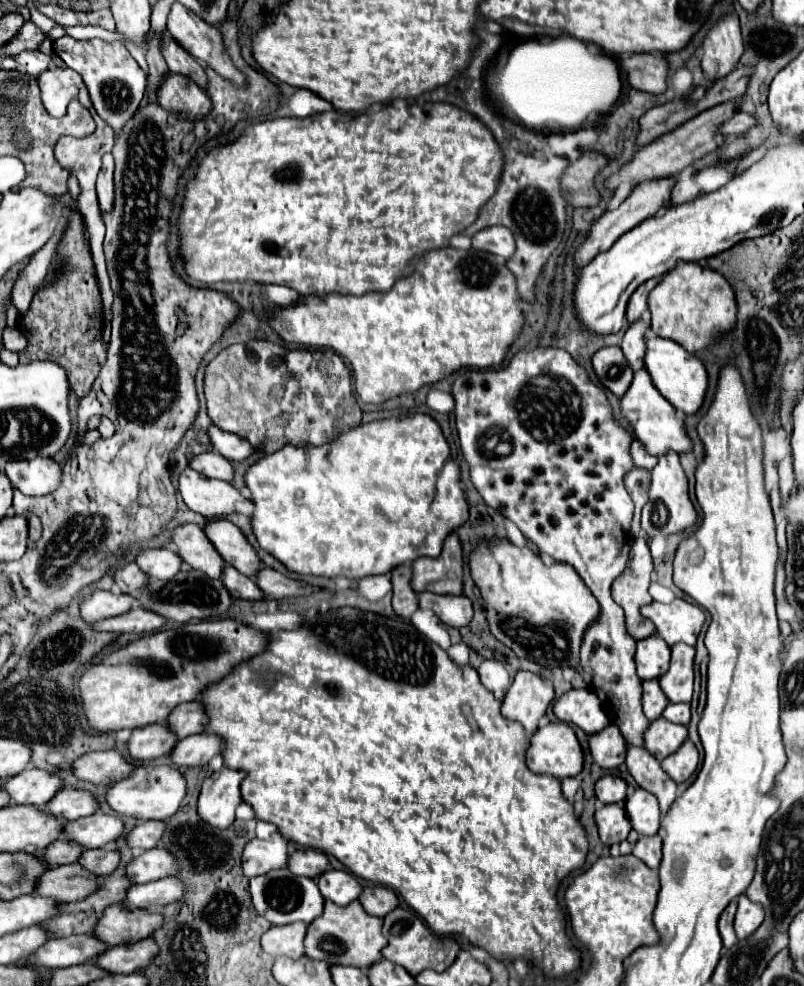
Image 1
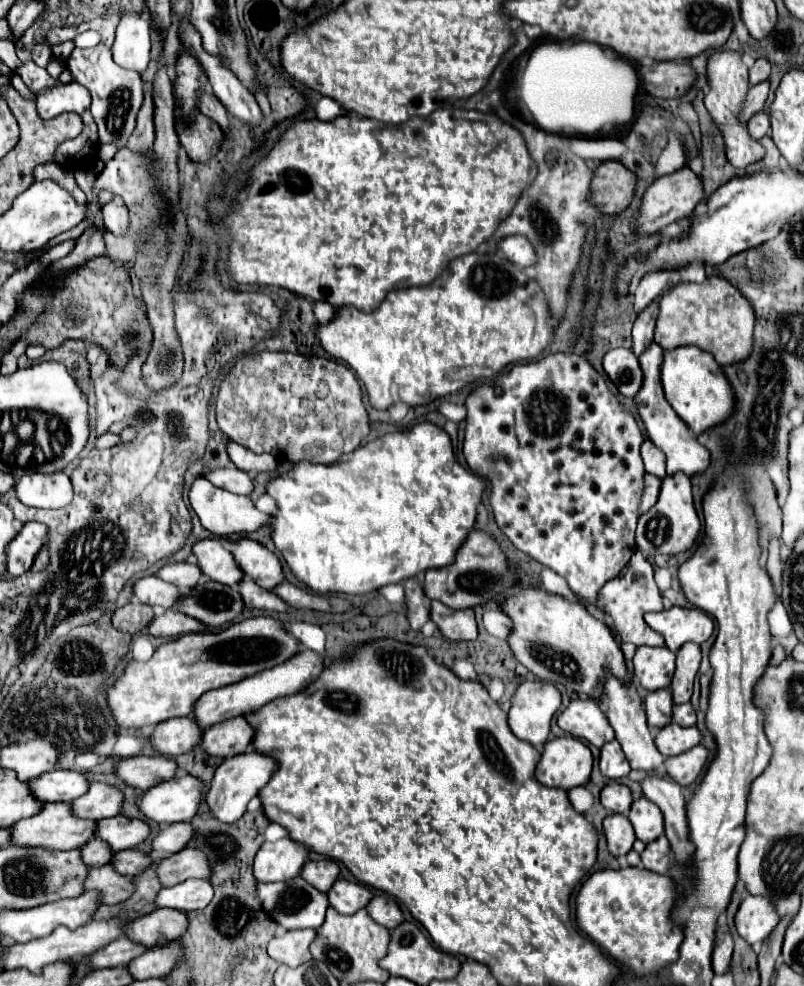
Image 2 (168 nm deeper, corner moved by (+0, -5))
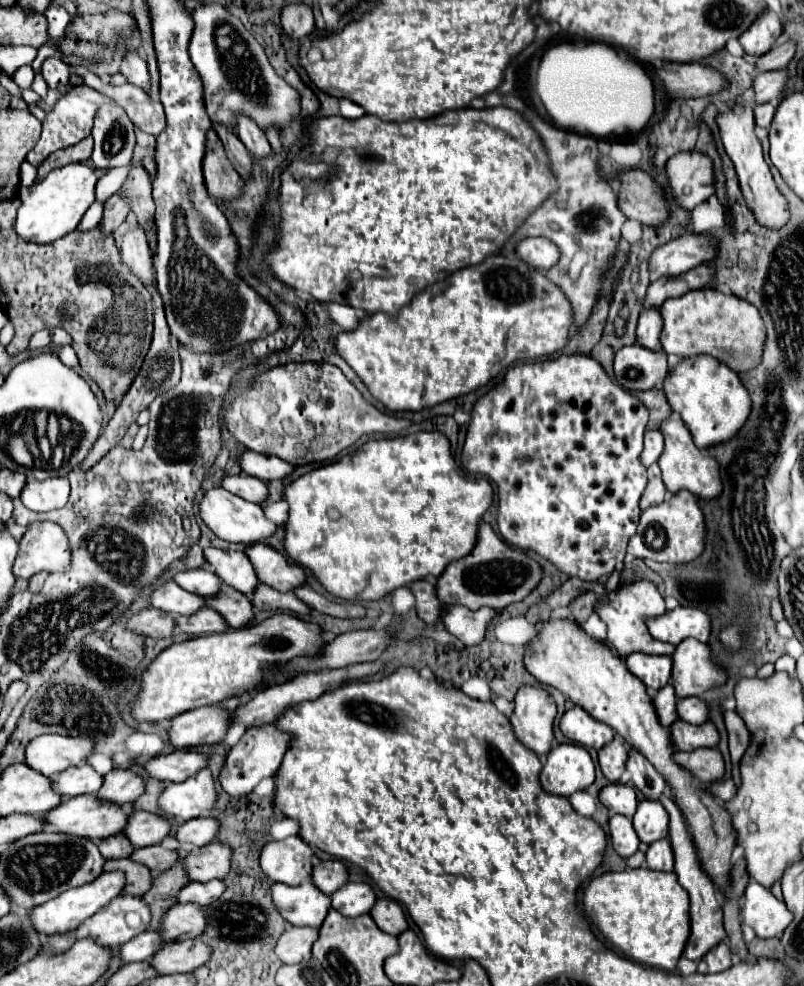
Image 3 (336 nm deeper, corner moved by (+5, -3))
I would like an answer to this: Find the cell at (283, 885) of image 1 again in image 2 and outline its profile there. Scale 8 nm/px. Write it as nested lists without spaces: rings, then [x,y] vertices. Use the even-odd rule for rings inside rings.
[[[300,875],[280,883],[258,883],[258,901],[266,915],[286,929],[318,929],[324,923],[324,913],[328,909],[328,897],[306,883]]]

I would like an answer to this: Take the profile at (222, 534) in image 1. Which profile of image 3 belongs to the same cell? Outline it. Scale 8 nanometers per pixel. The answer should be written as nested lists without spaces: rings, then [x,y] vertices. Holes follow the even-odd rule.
[[[265,543],[249,545],[245,553],[257,571],[259,581],[271,585],[273,589],[293,591],[295,587],[301,587],[307,579],[303,567],[289,563],[277,549]]]

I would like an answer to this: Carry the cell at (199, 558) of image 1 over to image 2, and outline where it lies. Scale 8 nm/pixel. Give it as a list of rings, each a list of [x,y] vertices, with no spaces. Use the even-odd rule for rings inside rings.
[[[200,539],[192,547],[192,555],[198,559],[200,571],[224,585],[234,585],[242,579],[242,571],[236,567],[232,553],[220,545],[218,539]]]

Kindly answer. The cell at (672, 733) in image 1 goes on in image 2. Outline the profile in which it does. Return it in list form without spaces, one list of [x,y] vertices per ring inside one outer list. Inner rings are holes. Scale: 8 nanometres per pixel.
[[[668,723],[656,735],[656,747],[664,757],[680,755],[694,745],[700,743],[700,731],[696,727],[680,727],[676,723]]]

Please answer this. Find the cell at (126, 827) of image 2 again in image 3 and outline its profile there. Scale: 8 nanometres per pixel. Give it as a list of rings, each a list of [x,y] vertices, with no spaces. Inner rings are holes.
[[[135,811],[129,817],[129,823],[125,827],[125,835],[135,847],[147,847],[161,843],[171,831],[171,823],[155,813],[149,811]]]

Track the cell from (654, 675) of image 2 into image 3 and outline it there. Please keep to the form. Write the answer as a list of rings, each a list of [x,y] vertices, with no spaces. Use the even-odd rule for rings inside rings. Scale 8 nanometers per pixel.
[[[631,653],[627,657],[627,669],[639,677],[649,689],[659,691],[669,683],[671,677],[671,657],[665,655],[645,655]]]

